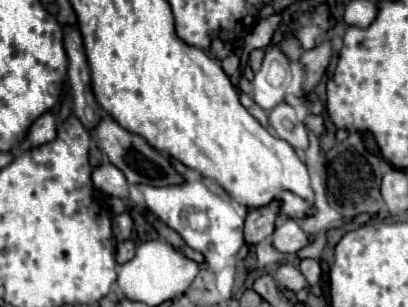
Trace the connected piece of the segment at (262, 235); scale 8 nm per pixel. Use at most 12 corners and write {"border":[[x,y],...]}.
{"border":[[279,201],[249,209],[243,225],[245,243],[271,237]]}

